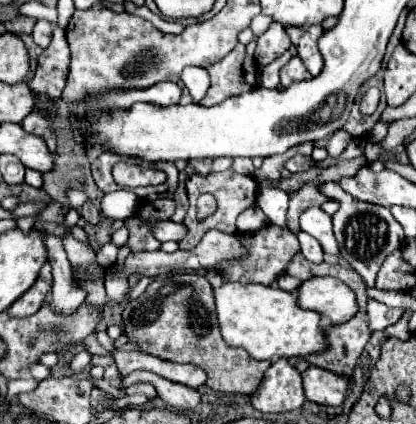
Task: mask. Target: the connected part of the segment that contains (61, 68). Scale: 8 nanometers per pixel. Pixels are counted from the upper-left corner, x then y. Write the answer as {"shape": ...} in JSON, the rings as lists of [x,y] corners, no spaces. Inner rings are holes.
{"shape":[[[56,28],[50,46],[38,58],[38,68],[34,78],[28,82],[28,86],[40,94],[44,106],[48,100],[60,98],[60,92],[68,76],[68,64],[70,64],[70,50],[64,30]]]}

